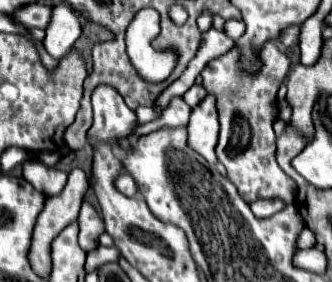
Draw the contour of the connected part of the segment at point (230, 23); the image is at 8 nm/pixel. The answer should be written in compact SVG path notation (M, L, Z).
M226 20L224 24L224 32L232 38L232 40L238 40L242 34L244 34L244 22L242 20Z

